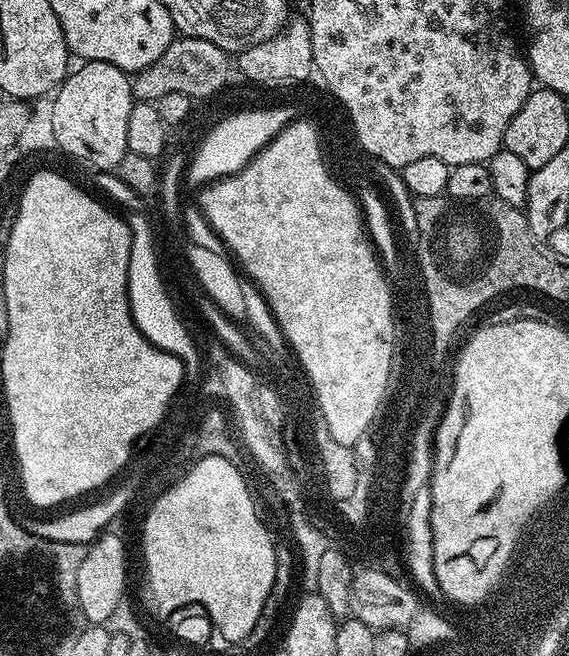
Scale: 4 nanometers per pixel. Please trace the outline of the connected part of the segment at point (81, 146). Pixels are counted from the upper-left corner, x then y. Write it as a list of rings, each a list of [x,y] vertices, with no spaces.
[[[90,60],[79,65],[81,68],[71,73],[60,85],[55,93],[56,101],[52,104],[50,118],[55,123],[58,142],[56,148],[59,151],[69,152],[96,168],[119,169],[122,158],[128,155],[128,143],[126,142],[126,126],[130,122],[130,110],[134,103],[132,94],[132,80],[129,73],[124,72],[118,66]]]

